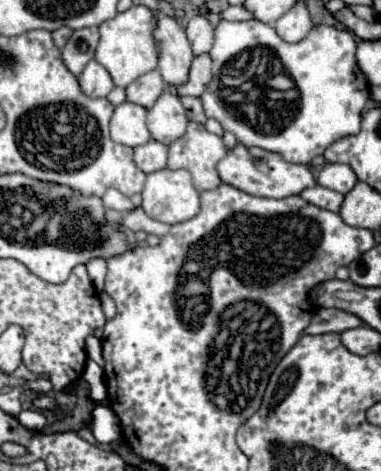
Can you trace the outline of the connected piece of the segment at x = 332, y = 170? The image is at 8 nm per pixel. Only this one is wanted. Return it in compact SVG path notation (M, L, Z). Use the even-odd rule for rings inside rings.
M325 163L319 177L317 177L317 183L327 187L327 189L333 189L333 191L339 191L339 193L349 193L355 183L357 183L357 175L353 173L353 169L349 165L343 165L343 163Z

